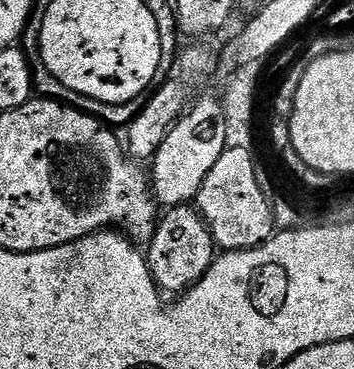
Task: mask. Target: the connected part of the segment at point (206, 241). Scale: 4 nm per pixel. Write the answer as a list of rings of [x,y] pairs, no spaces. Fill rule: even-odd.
[[[191,205],[170,208],[168,215],[158,220],[155,233],[146,248],[147,268],[155,278],[155,285],[167,297],[179,297],[203,279],[203,274],[215,262],[217,248],[211,230],[198,210]]]

